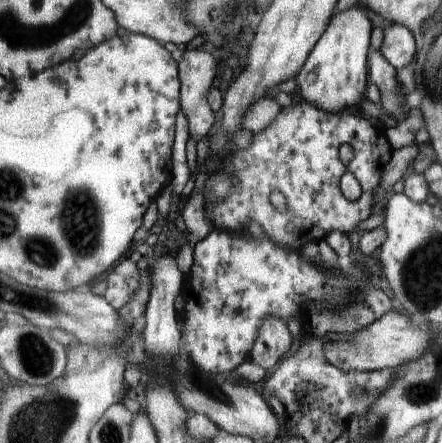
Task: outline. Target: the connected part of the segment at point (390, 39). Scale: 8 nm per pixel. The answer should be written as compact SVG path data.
M392 24L382 28L384 37L379 49L382 56L395 68L406 68L416 59L416 40L408 28Z

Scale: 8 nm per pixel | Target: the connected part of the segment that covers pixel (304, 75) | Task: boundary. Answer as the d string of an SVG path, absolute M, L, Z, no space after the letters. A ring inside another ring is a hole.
M356 4L349 10L334 14L329 20L328 30L313 48L304 70L296 80L303 100L334 114L340 114L338 110L356 104L368 84L370 34L372 22L368 20L363 6Z

